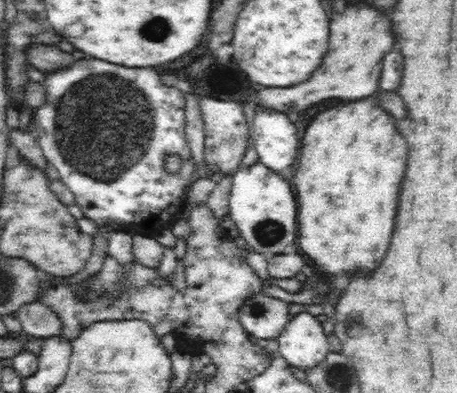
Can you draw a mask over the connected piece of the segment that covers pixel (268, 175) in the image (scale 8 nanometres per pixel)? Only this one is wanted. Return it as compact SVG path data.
M258 161L254 165L241 166L232 176L229 216L236 223L239 235L256 253L267 257L284 253L296 241L296 197L290 183L278 173Z

